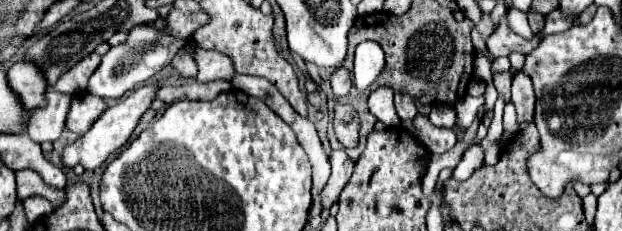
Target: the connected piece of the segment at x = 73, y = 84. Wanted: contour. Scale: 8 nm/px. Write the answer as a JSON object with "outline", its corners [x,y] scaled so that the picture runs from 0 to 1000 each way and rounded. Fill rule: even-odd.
{"outline":[[[141,234],[135,260],[129,260],[122,286],[116,286],[103,329],[96,329],[96,346],[84,381],[90,398],[103,398],[103,407],[135,398],[138,364],[141,364],[141,338],[151,320],[158,277],[161,277],[161,242],[158,234]]]}

